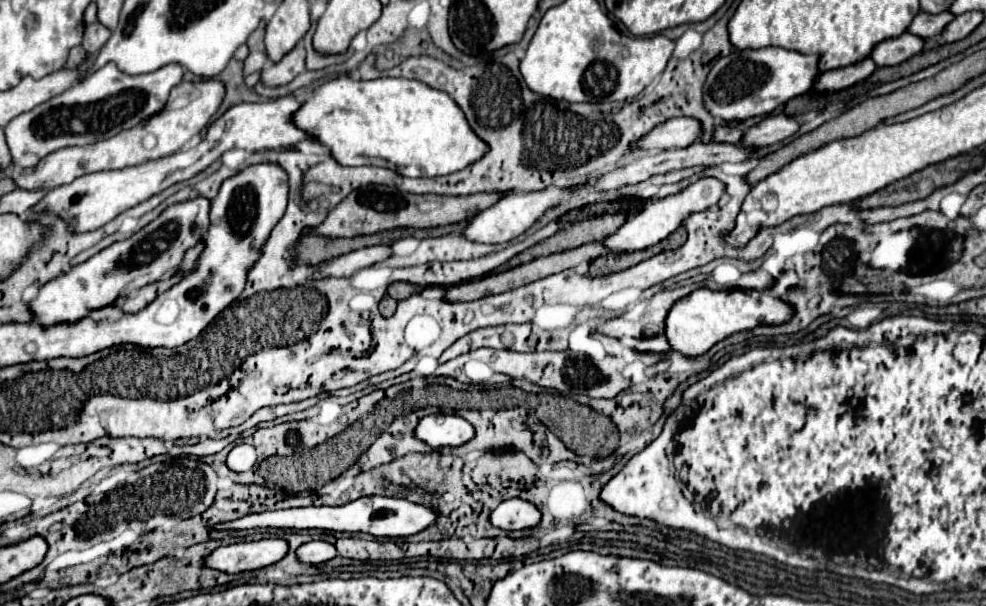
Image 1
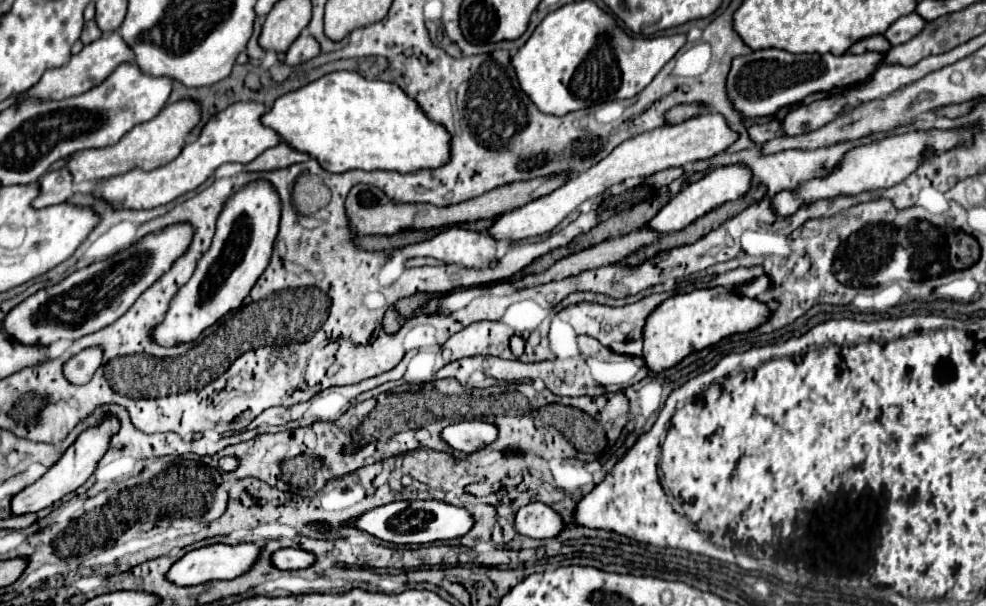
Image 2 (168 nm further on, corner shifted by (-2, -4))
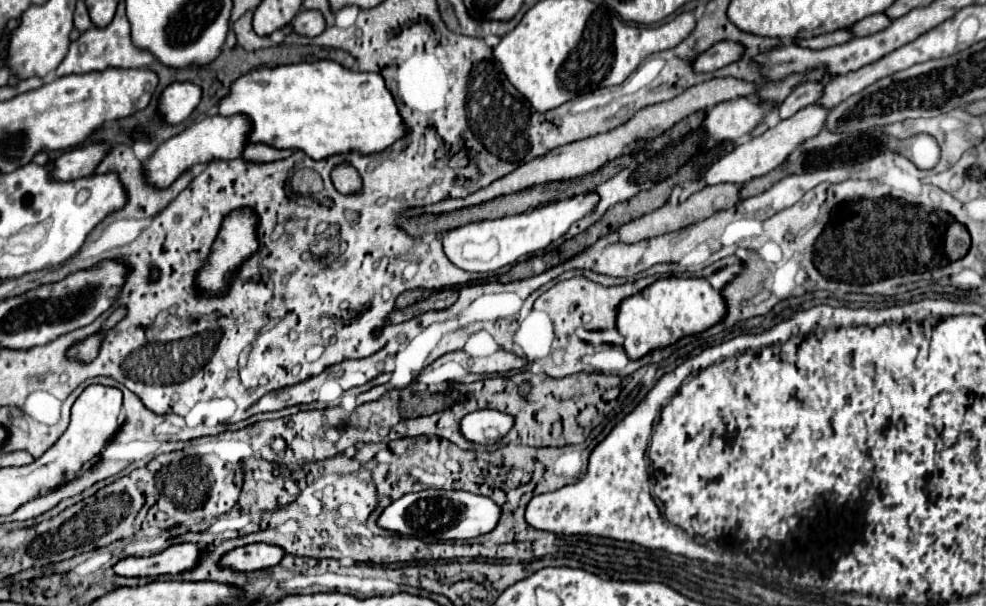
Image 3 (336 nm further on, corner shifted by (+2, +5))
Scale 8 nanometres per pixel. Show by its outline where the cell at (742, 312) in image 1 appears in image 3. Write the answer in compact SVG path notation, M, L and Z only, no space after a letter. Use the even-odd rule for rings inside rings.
M665 277L651 283L647 289L627 297L619 305L619 317L615 321L617 331L623 335L623 349L629 359L641 359L653 349L667 347L681 337L701 333L725 317L725 301L707 279L681 279Z

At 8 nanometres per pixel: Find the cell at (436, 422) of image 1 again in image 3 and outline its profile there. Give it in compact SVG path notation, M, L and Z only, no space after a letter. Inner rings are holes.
M483 409L473 411L463 417L461 433L465 439L479 443L479 445L493 445L501 437L505 437L513 427L513 417L501 413L497 409Z

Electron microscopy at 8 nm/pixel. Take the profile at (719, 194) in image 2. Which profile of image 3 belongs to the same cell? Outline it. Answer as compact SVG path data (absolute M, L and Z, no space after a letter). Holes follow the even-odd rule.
M813 103L813 105L807 105L803 109L799 109L795 115L791 115L789 119L781 119L775 127L767 129L763 135L759 137L753 137L749 139L747 143L739 145L737 149L733 149L729 155L725 155L723 159L719 159L707 173L703 179L699 181L693 181L693 183L685 183L683 185L683 191L681 191L681 197L679 201L685 201L691 193L695 193L697 189L703 189L707 185L717 185L717 183L747 183L755 177L761 177L769 171L773 171L775 167L779 167L803 141L815 137L817 133L823 131L825 127L825 121L829 117L829 111L831 109L823 109L823 105L819 103Z

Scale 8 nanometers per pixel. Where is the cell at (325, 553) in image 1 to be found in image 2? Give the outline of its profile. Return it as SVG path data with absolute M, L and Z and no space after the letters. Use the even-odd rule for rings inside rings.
M285 548L277 550L271 560L279 570L301 570L315 564L315 554L301 548Z

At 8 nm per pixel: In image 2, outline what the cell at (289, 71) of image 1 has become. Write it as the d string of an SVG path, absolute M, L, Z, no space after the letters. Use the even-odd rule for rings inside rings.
M301 34L293 44L291 48L287 50L287 56L285 56L285 64L287 66L301 66L303 62L315 58L319 54L319 44L317 40L311 36L311 34Z

